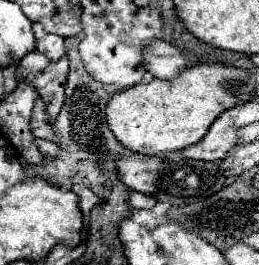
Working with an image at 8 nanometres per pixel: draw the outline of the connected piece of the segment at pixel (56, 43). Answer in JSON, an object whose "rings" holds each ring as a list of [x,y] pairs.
{"rings":[[[34,22],[32,24],[34,36],[36,36],[36,50],[42,52],[44,56],[48,56],[50,60],[58,60],[60,56],[64,56],[64,38],[56,36],[56,34],[48,34],[42,24]]]}

